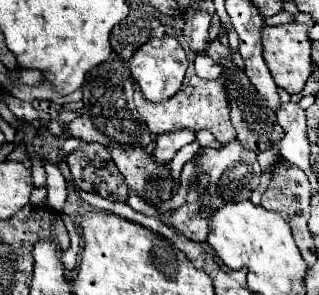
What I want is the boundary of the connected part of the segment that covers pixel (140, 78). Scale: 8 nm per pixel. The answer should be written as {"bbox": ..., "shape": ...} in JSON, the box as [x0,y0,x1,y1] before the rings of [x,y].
{"bbox":[128,36,188,102],"shape":[[[172,36],[148,40],[128,60],[128,70],[130,70],[130,76],[132,76],[134,84],[140,88],[142,96],[146,100],[150,100],[150,102],[162,102],[162,100],[174,96],[180,90],[180,86],[182,86],[186,68],[188,68],[186,52],[178,44],[178,40],[172,38]]]}

